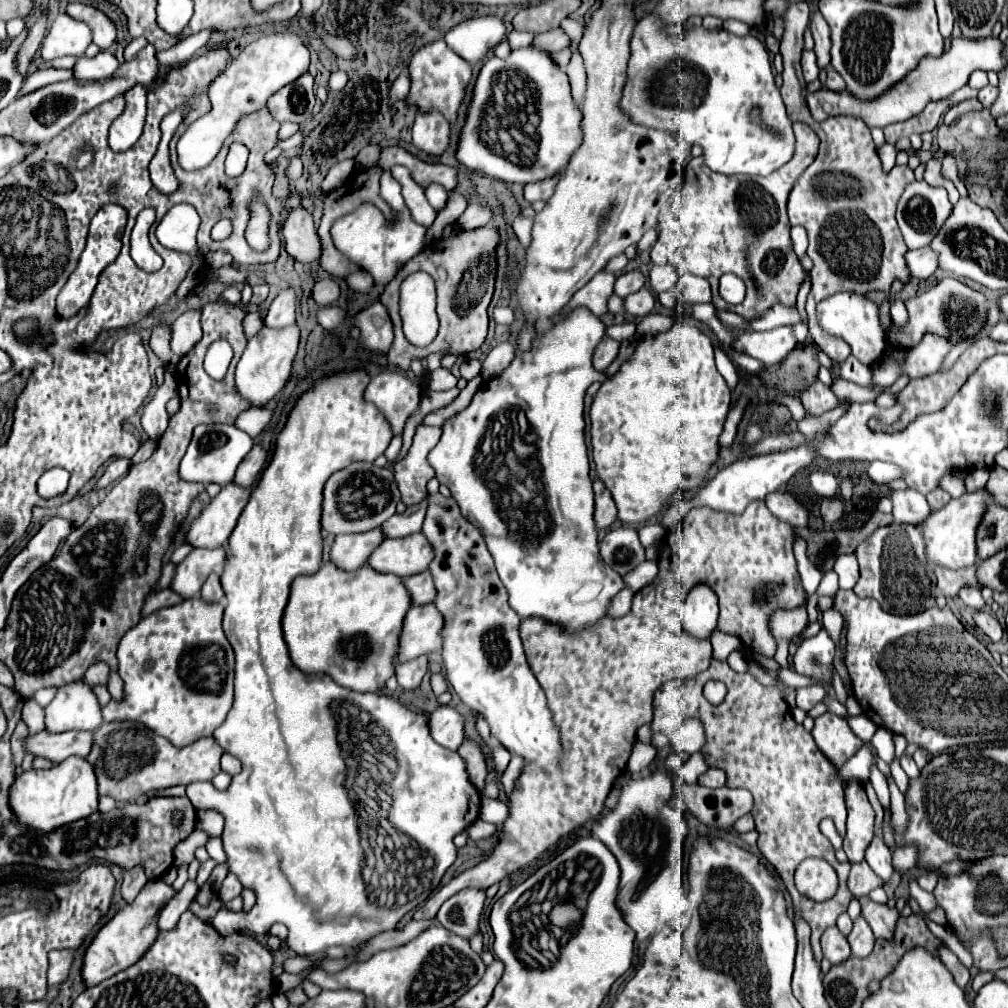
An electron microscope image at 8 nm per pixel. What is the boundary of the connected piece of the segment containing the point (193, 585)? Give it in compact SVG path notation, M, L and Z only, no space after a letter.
M196 548L176 568L172 590L184 598L198 596L204 580L212 572L222 572L226 562L226 548Z

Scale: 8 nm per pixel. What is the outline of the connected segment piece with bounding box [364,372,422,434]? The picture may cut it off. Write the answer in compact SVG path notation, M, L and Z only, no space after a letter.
M380 372L364 392L364 400L374 404L392 424L394 434L400 434L406 418L414 412L422 396L422 388L410 382L400 372Z

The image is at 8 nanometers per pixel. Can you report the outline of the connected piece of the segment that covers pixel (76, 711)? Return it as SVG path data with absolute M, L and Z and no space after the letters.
M84 680L58 688L54 700L46 706L46 730L52 732L94 732L102 722L100 702L92 686L88 686Z

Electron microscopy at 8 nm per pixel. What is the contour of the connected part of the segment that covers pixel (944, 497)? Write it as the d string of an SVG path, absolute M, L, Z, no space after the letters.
M934 488L932 492L926 494L926 498L928 498L928 504L932 506L932 510L940 510L940 508L944 508L950 502L952 496L948 492L940 490L940 488Z

